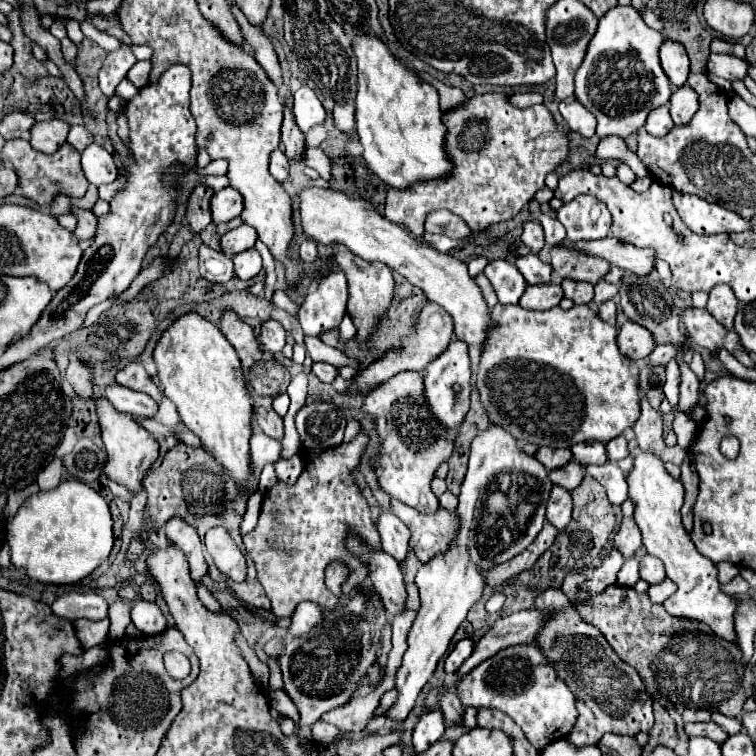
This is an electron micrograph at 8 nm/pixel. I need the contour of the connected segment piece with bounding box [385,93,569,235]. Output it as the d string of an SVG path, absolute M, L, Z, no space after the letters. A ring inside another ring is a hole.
M487 93L471 97L463 107L449 111L443 115L443 123L447 127L447 153L455 163L453 175L441 181L425 181L415 183L407 189L389 189L385 201L385 217L393 223L403 223L411 233L425 233L425 217L431 211L447 209L459 215L473 233L487 229L493 223L507 221L517 215L533 195L545 187L545 177L551 173L567 155L567 137L561 133L561 127L555 125L551 113L545 105L535 105L529 109L517 109L507 103L507 97L501 93Z

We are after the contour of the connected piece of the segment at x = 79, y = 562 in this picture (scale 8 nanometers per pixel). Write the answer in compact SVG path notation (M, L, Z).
M67 479L51 491L31 495L7 523L11 563L29 579L69 585L87 577L113 547L111 513L105 499L81 481Z

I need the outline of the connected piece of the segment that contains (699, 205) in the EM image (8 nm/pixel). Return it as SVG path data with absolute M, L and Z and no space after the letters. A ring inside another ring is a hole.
M673 193L673 203L683 223L697 235L735 233L735 231L745 231L751 227L751 221L739 217L737 213L729 209L723 209L721 205L707 203L697 195Z

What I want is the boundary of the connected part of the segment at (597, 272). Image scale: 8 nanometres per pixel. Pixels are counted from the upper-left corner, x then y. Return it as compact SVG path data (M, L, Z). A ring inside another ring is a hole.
M553 247L551 249L551 265L553 269L567 279L599 283L609 273L609 263L605 259L597 259L591 255L583 255L573 249Z

